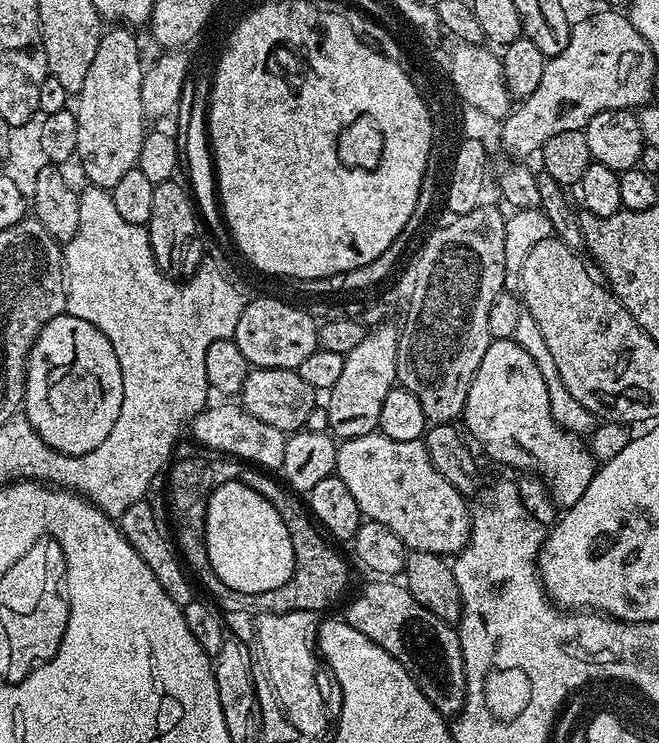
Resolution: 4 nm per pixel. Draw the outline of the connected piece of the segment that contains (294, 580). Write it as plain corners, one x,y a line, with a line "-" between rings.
313,517
304,520
304,528
292,528
290,536
296,536
294,547
294,574
278,590
268,592
268,600
224,600
219,607
225,613
250,612
259,614
290,614
302,612
305,614
317,614
323,608
328,608
348,588
348,568
344,560
331,548
333,545
322,535
321,529
312,529
317,525

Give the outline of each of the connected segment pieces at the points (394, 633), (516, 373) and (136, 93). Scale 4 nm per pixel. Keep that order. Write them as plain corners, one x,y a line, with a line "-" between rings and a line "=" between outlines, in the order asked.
376,578
373,584
368,584
348,604
348,609
342,612
343,619
348,621
354,630
366,634
370,642
378,642
386,654
398,658
402,666
414,678
414,682
426,694
428,701
443,714
445,718
459,716
464,707
464,691
466,690
466,674
464,673
464,659
460,645
460,633
453,625
442,618
430,614
426,606
422,606
409,593
403,583
392,578
=
493,339
486,350
464,403
462,424
490,459
508,468
521,468
521,473
539,476
553,504
561,509
574,506
586,494
586,486
590,486
596,473
598,461
591,447
576,433
554,422
546,382
542,382
534,358
513,339
=
112,26
101,35
94,62
86,73
86,82
75,97
78,122
76,154
82,162
85,179
98,188
111,189
127,170
135,167
146,135
146,117
142,108
142,80
146,69
140,61
140,44
131,27

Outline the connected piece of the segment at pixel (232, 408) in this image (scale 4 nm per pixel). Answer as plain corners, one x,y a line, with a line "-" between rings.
213,403
204,407
197,416
192,417
191,439
202,448
213,448
215,452
223,452
241,461
249,460
247,462
249,465
259,466
264,470
279,470
282,466
282,454
286,454
285,433
274,426
266,426
266,422
254,418
254,414
250,414
239,403
220,403
224,404

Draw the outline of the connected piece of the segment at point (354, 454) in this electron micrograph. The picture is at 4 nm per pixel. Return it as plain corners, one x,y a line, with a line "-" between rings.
377,430
362,438
341,440
336,445
334,475
346,482
354,502
358,502
361,517
382,522
382,526
390,526
390,530
394,530
394,534
402,538
409,550
452,558
468,545
468,536
472,533
469,501
457,488
450,486
450,482
446,482
446,478
442,478
438,470
434,470
434,462
430,462
430,454
423,439
398,442

